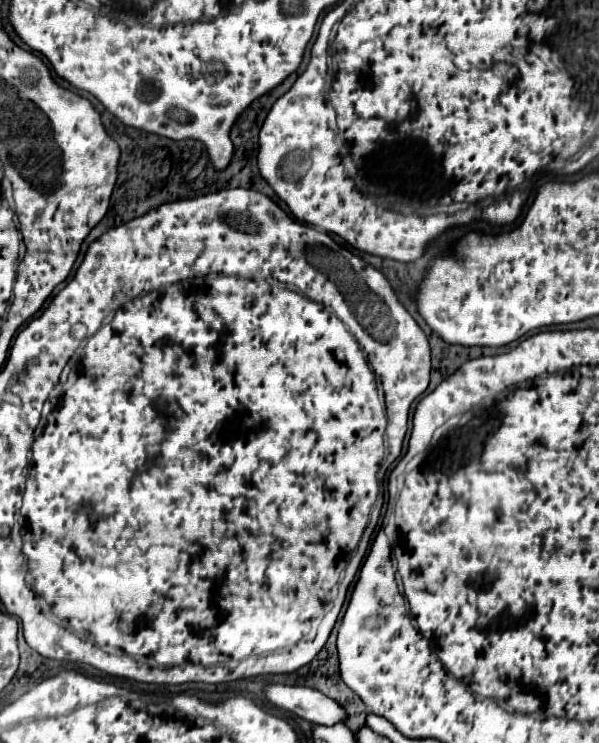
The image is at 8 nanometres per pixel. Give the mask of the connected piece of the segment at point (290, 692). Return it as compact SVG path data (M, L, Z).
M266 684L264 692L272 704L290 710L296 716L318 726L334 726L338 722L346 722L348 718L346 710L338 702L314 688Z

